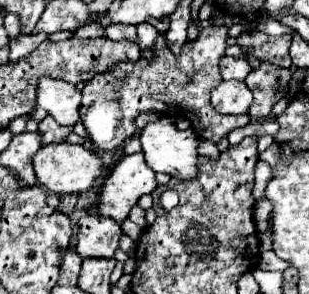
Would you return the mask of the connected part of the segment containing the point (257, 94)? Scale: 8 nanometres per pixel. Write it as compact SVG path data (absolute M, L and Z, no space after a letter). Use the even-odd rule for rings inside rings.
M261 62L261 66L245 78L247 88L253 92L253 104L249 116L267 118L275 102L285 98L289 80L291 80L291 70L279 68L271 62Z

